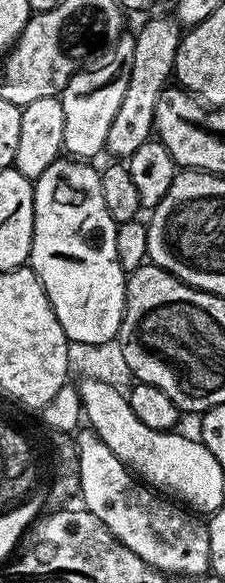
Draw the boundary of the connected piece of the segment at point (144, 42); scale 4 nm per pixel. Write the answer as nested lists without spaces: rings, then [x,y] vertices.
[[[172,16],[153,17],[141,30],[136,30],[135,55],[131,63],[131,79],[127,79],[127,92],[123,95],[123,104],[119,106],[119,112],[115,114],[115,120],[111,123],[109,130],[107,130],[105,148],[110,154],[113,152],[117,156],[114,158],[129,158],[135,151],[135,147],[143,147],[143,143],[154,136],[153,116],[155,115],[157,95],[163,92],[173,77],[173,64],[175,63],[175,55],[182,36],[182,30],[175,24]]]

